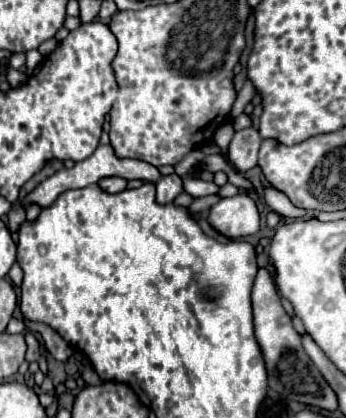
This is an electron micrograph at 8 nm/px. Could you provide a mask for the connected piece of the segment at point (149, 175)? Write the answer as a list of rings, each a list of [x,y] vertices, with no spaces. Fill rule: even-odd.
[[[99,144],[97,150],[95,150],[89,158],[85,158],[85,160],[81,160],[81,162],[75,162],[73,168],[69,168],[69,170],[63,168],[63,170],[55,172],[53,176],[49,176],[45,182],[41,182],[41,184],[23,200],[23,204],[37,202],[41,208],[45,208],[45,206],[51,206],[51,204],[55,202],[55,198],[57,198],[61,192],[71,190],[71,188],[85,188],[85,186],[95,184],[95,182],[99,182],[101,178],[107,178],[107,176],[121,176],[121,178],[125,178],[125,180],[139,178],[139,180],[145,180],[145,182],[153,182],[153,184],[155,184],[155,182],[161,178],[161,172],[159,172],[157,166],[145,164],[143,160],[121,160],[121,156],[117,156],[111,146],[101,146],[101,144]]]

